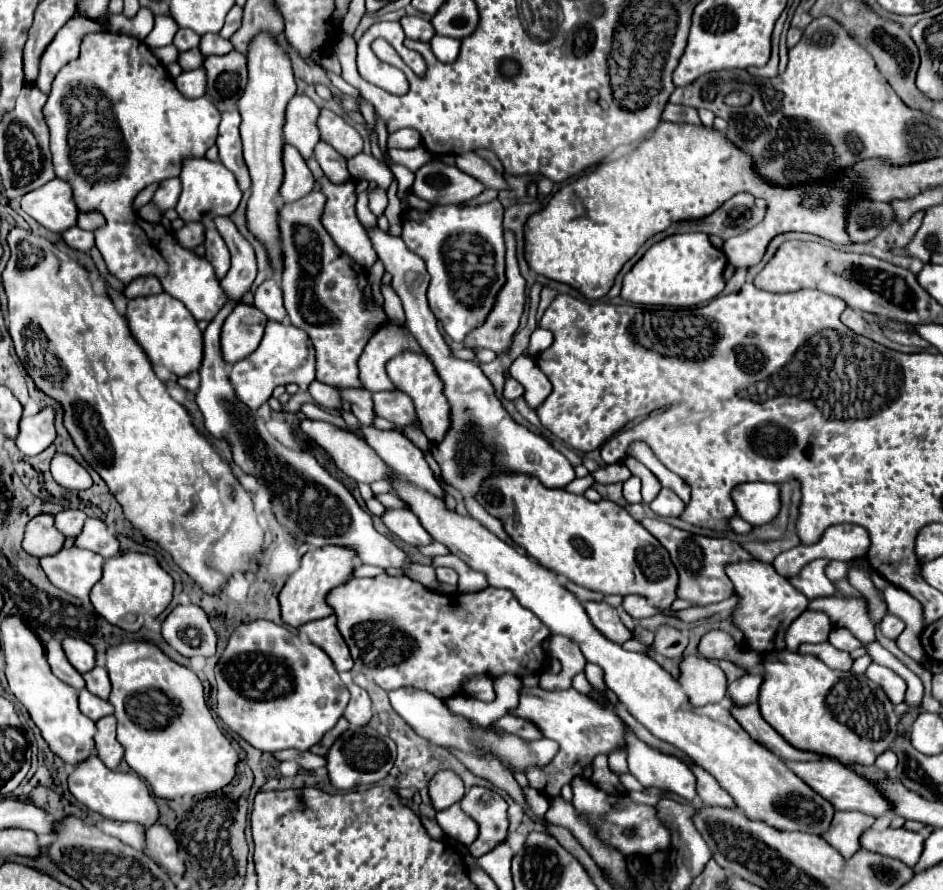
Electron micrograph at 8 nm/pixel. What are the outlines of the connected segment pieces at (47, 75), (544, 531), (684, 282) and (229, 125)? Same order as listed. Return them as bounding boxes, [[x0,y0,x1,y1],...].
[[37,16,105,94],[477,474,677,610],[621,234,725,306],[217,110,251,192]]

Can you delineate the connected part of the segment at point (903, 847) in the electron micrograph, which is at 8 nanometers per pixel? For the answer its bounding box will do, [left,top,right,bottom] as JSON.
[861,828,925,866]

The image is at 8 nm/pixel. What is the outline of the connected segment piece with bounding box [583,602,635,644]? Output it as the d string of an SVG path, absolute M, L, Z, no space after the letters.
M585 602L585 612L589 614L593 626L597 626L597 630L601 634L605 634L609 640L617 642L617 644L625 644L627 640L635 638L635 632L631 632L629 628L623 626L623 622L619 620L619 614L613 606L605 604L605 602Z

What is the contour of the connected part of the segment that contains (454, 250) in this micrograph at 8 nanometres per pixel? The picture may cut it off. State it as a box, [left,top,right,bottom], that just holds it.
[401,200,507,342]

